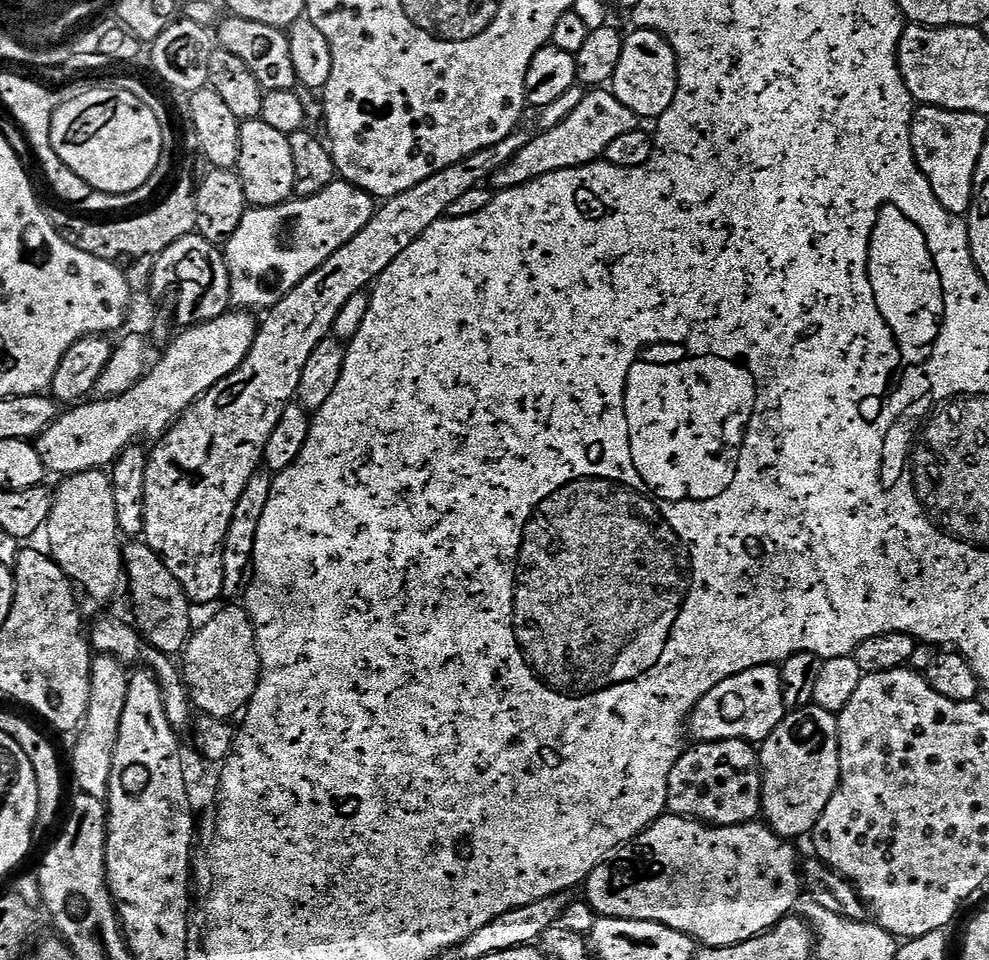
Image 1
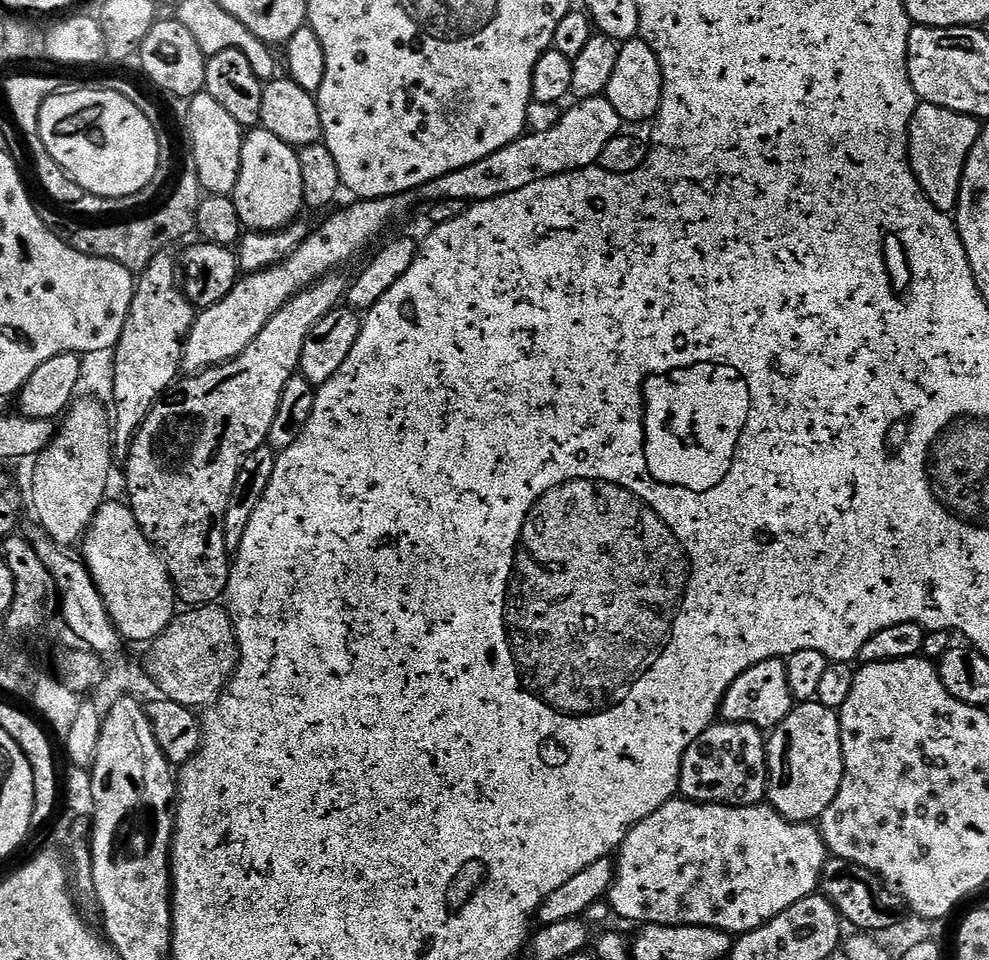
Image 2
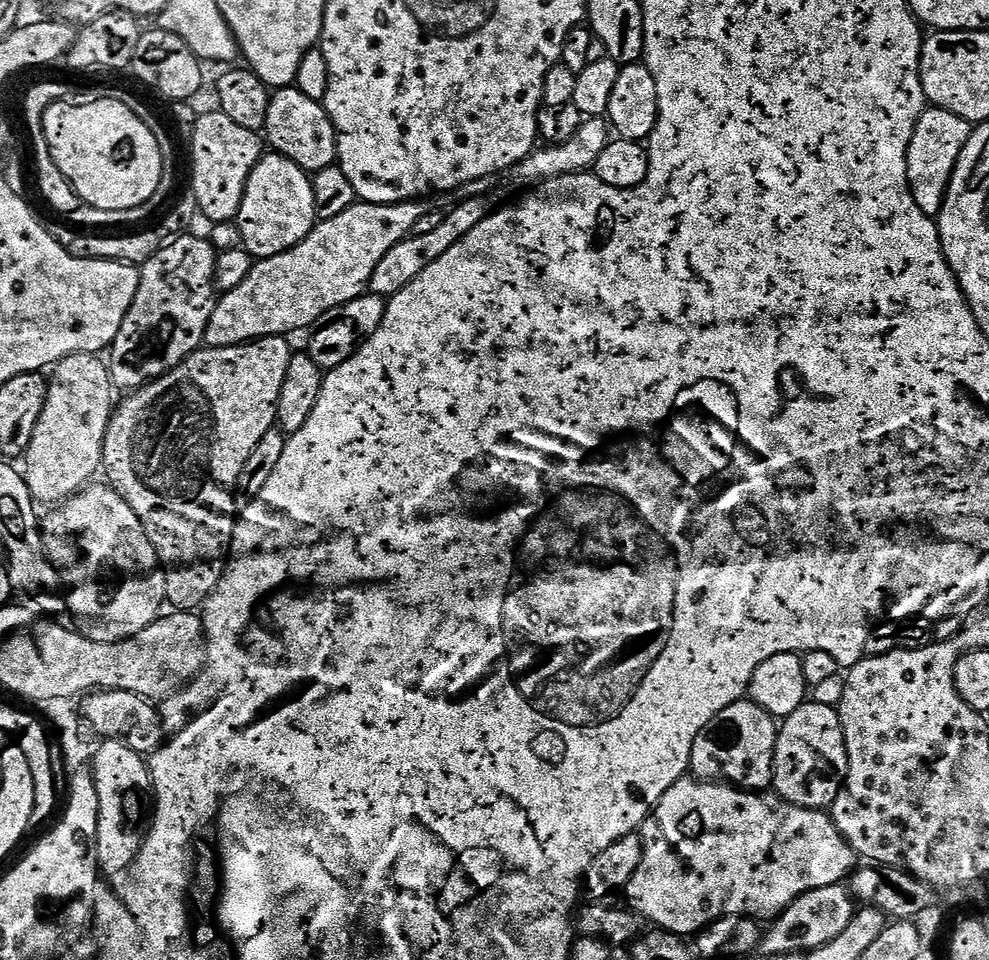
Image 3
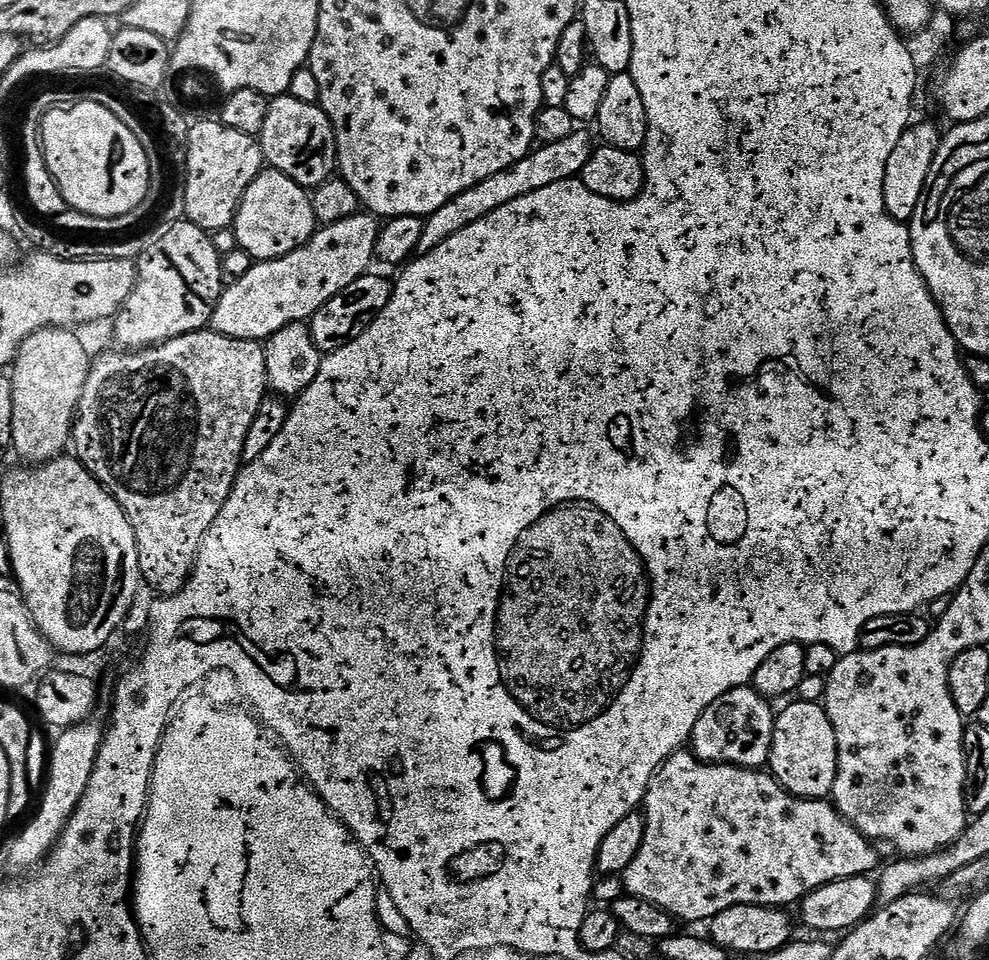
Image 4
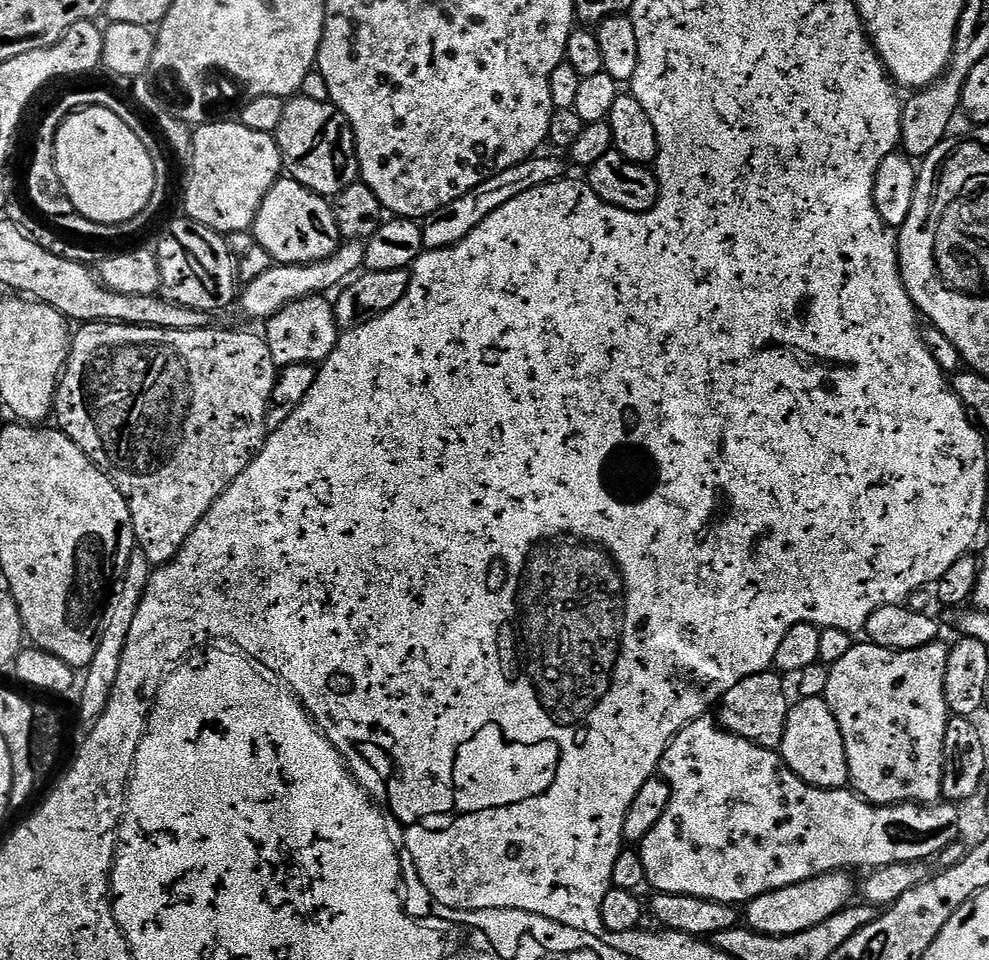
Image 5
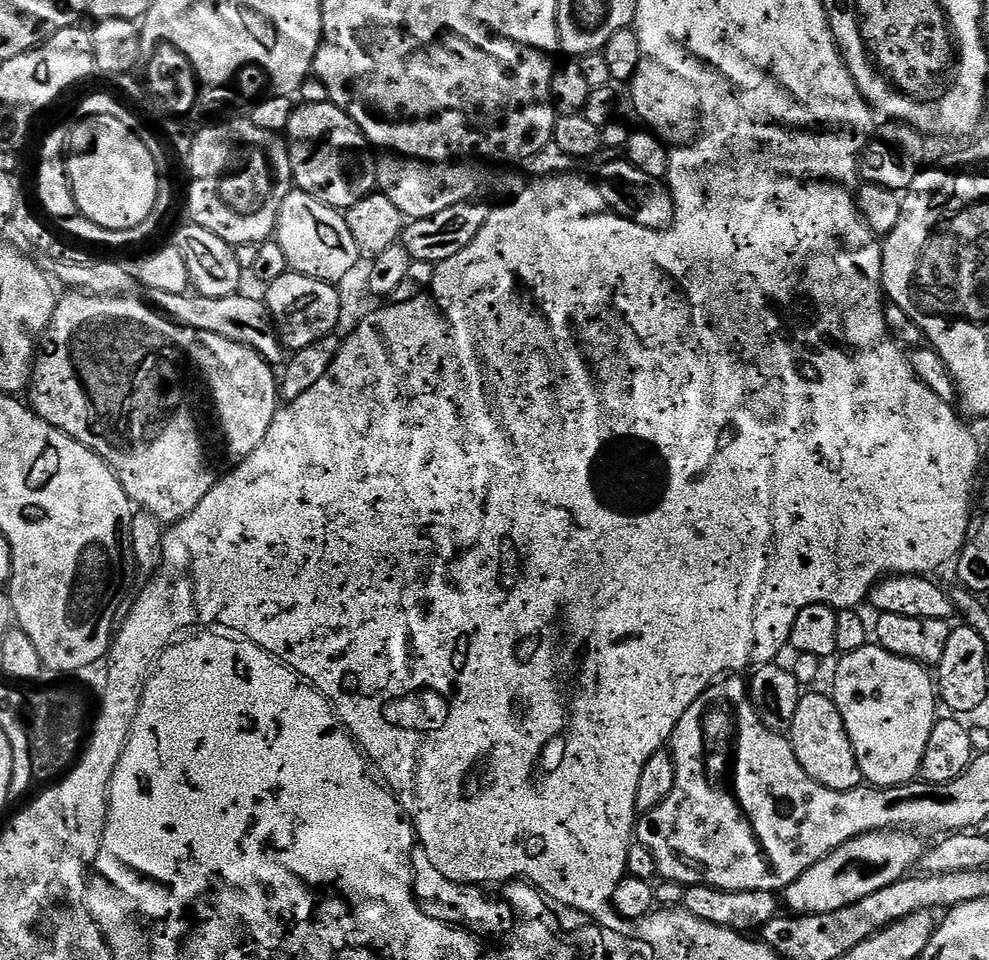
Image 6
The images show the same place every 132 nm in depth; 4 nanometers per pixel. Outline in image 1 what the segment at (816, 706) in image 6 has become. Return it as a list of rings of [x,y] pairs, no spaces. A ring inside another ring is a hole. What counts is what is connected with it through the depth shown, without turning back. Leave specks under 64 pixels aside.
[[[815,706],[789,711],[780,721],[779,726],[762,741],[758,755],[764,781],[763,819],[768,827],[779,836],[785,838],[807,837],[815,828],[822,810],[826,810],[826,802],[830,802],[840,781],[840,726],[837,717],[833,713]]]

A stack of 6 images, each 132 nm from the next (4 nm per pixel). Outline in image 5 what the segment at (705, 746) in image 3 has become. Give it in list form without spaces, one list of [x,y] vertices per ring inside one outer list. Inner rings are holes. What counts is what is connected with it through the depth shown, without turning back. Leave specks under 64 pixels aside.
[[[769,670],[738,682],[738,686],[734,686],[734,690],[727,692],[724,699],[719,701],[719,723],[735,736],[741,736],[758,746],[779,749],[790,707],[790,699],[788,700],[787,694],[784,693],[784,684],[779,678],[781,679],[775,671]]]

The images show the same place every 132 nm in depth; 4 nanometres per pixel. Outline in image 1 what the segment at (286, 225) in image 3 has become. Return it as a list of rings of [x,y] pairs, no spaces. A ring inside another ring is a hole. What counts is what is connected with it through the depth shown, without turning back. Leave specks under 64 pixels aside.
[[[262,118],[246,120],[240,126],[240,162],[238,175],[247,203],[253,208],[278,206],[294,196],[294,153],[282,130],[274,130]]]

